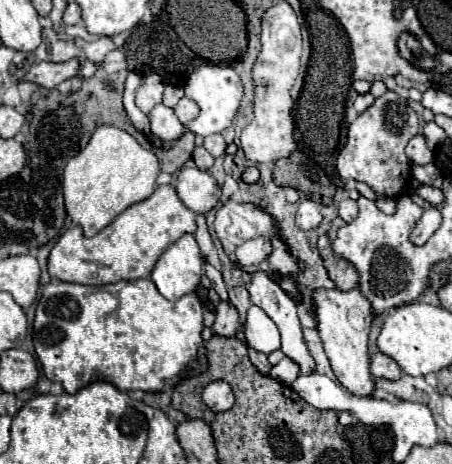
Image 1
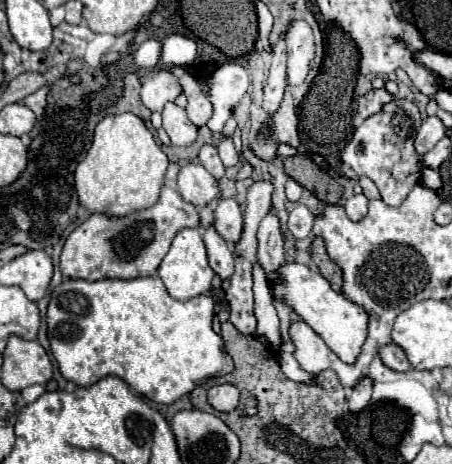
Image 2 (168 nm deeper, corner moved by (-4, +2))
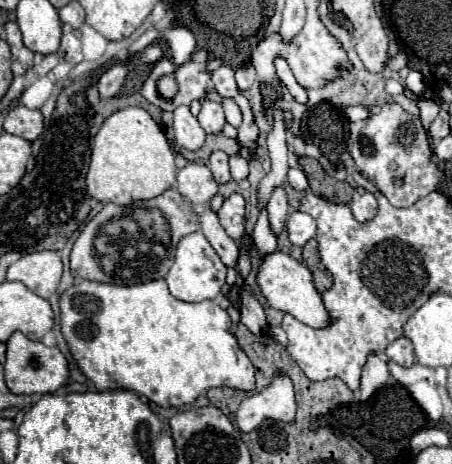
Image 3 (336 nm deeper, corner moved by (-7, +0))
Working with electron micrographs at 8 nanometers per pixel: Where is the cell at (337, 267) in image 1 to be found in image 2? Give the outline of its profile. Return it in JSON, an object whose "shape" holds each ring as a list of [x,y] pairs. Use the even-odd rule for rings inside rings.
{"shape":[[[315,237],[313,239],[313,245],[311,245],[311,257],[313,257],[313,263],[319,267],[321,275],[333,285],[335,291],[343,291],[343,271],[341,267],[327,255],[327,249],[325,249],[325,243],[321,237]]]}

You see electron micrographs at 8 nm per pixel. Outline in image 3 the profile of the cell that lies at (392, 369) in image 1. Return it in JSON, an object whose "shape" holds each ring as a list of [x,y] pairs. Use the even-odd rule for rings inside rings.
{"shape":[[[398,337],[394,343],[386,347],[386,357],[390,361],[396,361],[398,365],[410,367],[414,363],[414,347],[408,337]]]}

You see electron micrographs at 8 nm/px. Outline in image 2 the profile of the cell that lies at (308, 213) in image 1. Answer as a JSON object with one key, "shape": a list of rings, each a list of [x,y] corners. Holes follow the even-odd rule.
{"shape":[[[297,205],[291,215],[289,215],[289,231],[293,233],[295,239],[305,239],[311,235],[311,229],[313,229],[313,223],[315,223],[315,215],[309,211],[309,207],[305,205]]]}

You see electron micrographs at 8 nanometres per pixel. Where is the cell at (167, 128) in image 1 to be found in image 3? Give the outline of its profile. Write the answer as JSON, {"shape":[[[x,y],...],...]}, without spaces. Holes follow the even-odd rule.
{"shape":[[[180,105],[174,109],[174,141],[188,151],[196,151],[204,145],[206,133],[200,127],[198,119],[190,113],[188,105]]]}

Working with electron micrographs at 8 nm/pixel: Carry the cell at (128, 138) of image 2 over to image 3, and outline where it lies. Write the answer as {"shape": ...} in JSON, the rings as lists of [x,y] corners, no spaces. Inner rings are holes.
{"shape":[[[126,107],[110,115],[94,137],[90,169],[86,175],[88,195],[102,203],[128,205],[132,201],[154,199],[174,185],[174,153],[164,135],[164,127],[156,123],[146,109]]]}

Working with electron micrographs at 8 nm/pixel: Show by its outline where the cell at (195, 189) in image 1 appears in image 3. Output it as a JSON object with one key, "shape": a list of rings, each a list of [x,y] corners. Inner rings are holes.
{"shape":[[[186,163],[178,171],[178,193],[194,205],[208,203],[218,193],[218,183],[204,163]]]}

